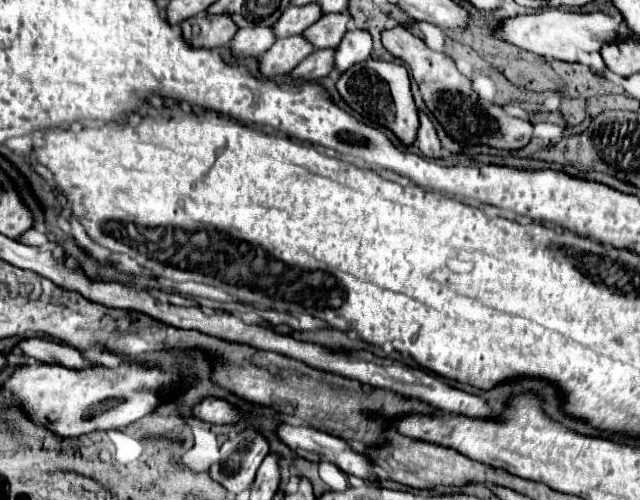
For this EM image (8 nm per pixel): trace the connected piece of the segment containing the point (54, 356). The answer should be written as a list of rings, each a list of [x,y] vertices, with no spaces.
[[[26,338],[18,342],[18,350],[26,358],[40,360],[44,364],[60,364],[66,368],[78,368],[78,366],[92,366],[88,360],[82,358],[82,354],[62,342],[44,340],[44,338]]]

